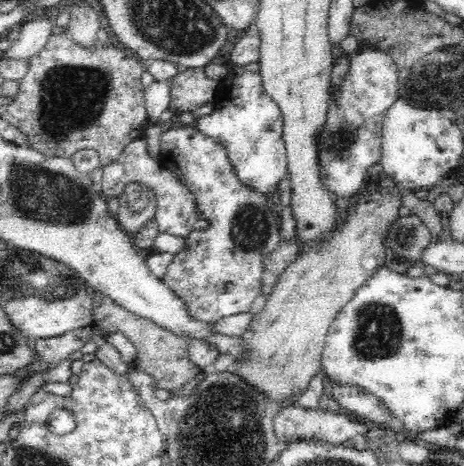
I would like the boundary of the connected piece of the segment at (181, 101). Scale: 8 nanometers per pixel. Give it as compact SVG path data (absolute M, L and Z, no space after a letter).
M182 68L175 78L171 80L171 100L172 110L191 112L208 102L212 103L216 96L219 82L207 77L207 72L194 70L194 68Z

